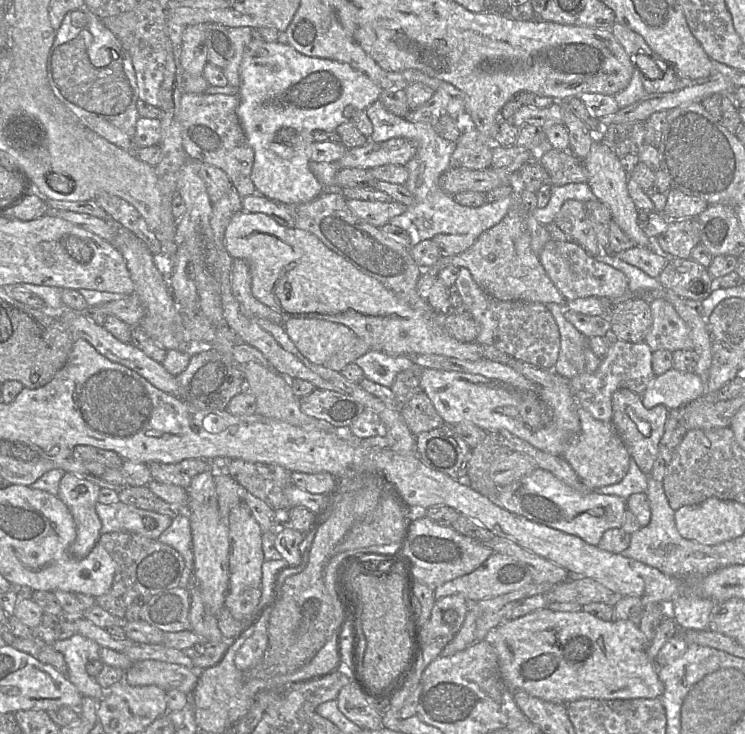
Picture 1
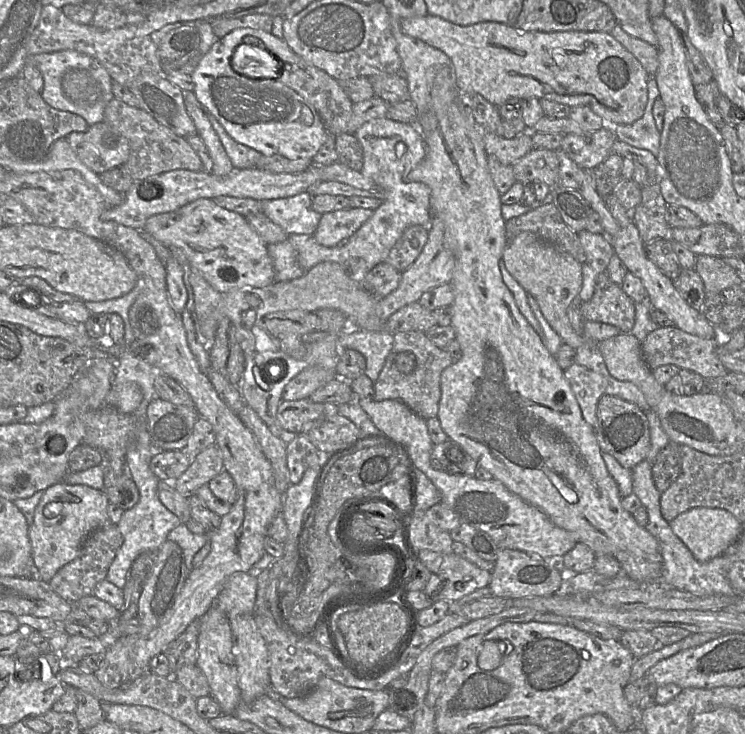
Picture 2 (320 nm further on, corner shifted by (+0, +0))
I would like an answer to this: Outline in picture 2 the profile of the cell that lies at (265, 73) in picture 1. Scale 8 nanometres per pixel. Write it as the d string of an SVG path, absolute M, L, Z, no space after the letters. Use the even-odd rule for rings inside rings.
M237 28L223 38L218 39L209 51L202 55L195 70L191 73L194 82L194 94L206 113L212 114L223 126L228 135L236 142L248 146L264 156L281 156L289 160L312 159L319 151L323 143L330 135L316 109L292 88L281 81L281 77L290 72L290 66L298 62L298 56L283 38L274 36L271 32L253 28ZM247 36L261 40L277 63L275 68L268 69L278 72L281 66L280 76L277 78L250 78L235 72L231 66L231 58L236 47L247 42Z

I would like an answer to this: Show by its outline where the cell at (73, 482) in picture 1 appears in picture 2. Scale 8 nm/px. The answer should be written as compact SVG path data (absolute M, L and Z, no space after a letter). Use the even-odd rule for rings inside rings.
M61 481L43 491L28 532L34 572L39 579L48 583L63 566L77 557L83 543L94 531L112 524L108 504L103 490L86 485L69 485Z

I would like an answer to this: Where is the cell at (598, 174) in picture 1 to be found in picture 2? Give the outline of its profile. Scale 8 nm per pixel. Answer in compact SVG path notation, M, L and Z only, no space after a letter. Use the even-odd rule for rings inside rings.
M634 222L621 227L619 232L611 237L611 244L615 254L625 264L627 270L638 277L647 291L652 308L666 314L674 323L674 326L704 339L714 339L716 327L714 327L704 315L690 306L677 290L675 283L667 277L651 260L645 251L645 243L642 241Z

